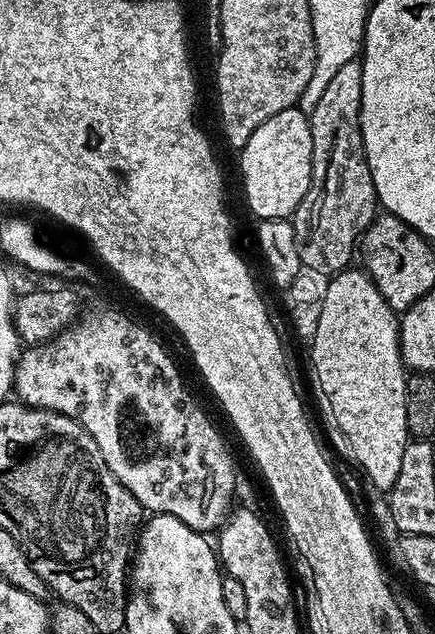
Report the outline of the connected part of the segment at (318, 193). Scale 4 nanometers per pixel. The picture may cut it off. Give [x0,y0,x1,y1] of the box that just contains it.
[291,59,377,277]

